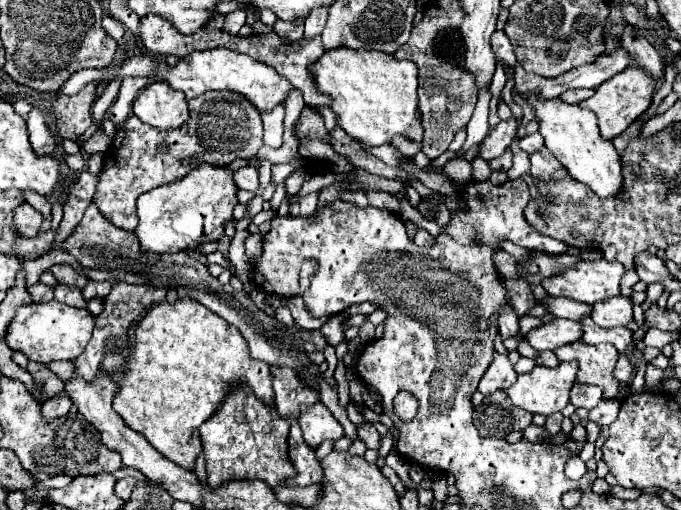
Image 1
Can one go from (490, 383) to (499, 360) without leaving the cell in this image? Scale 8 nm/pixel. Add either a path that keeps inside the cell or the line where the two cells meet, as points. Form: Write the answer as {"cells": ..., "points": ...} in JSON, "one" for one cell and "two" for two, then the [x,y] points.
{"cells":"one","points":[[494,383]]}

